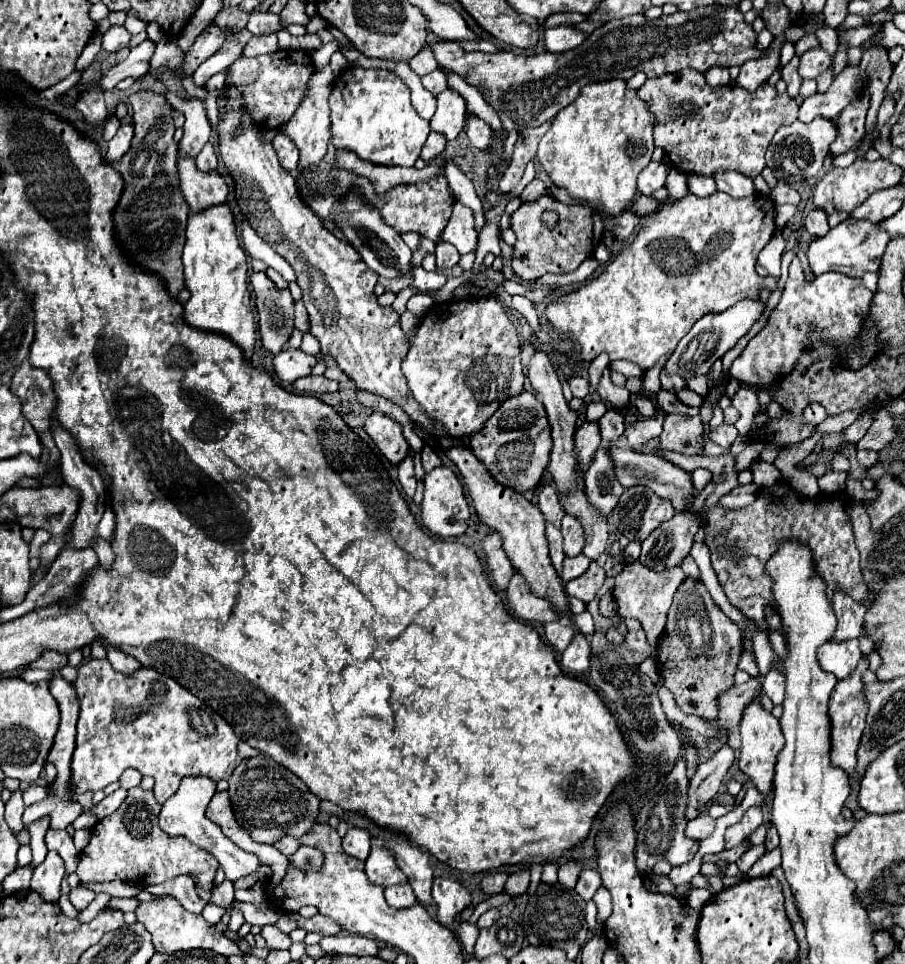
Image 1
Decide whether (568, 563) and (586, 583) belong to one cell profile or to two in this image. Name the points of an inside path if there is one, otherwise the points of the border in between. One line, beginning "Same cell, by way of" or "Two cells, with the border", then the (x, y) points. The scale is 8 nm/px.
Two cells, with the border (565, 583), (570, 582), (575, 578), (578, 578), (581, 574), (584, 574), (587, 571), (587, 568), (589, 568), (589, 566), (591, 565), (592, 561)

